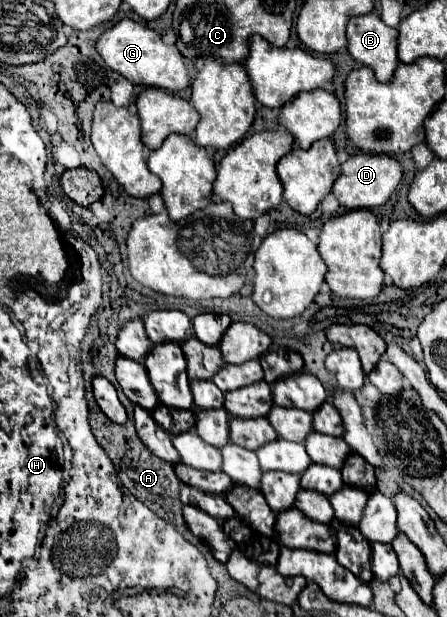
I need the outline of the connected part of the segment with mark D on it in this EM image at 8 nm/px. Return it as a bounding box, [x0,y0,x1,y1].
[332,154,402,210]

